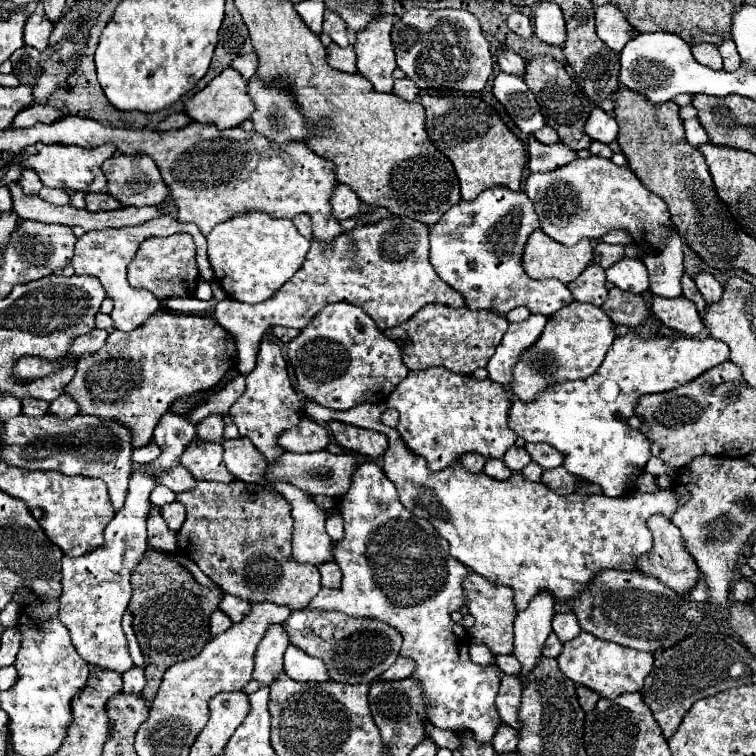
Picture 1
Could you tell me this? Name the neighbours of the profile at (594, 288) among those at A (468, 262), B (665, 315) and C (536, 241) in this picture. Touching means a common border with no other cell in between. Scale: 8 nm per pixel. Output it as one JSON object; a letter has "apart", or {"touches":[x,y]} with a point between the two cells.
{"A":{"touches":[570,291]},"B":"apart","C":{"touches":[580,273]}}

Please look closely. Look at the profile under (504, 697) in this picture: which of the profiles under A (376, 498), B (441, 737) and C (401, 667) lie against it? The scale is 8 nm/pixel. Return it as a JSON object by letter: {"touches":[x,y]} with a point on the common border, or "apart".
{"A":{"touches":[495,699]},"B":"apart","C":"apart"}

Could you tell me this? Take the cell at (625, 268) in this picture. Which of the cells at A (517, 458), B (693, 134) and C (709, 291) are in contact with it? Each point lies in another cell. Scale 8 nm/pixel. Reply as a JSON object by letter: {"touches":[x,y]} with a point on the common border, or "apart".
{"A":"apart","B":"apart","C":"apart"}

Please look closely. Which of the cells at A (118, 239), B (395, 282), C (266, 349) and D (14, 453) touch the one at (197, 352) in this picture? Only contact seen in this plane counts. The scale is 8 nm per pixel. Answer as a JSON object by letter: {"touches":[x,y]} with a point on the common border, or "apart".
{"A":{"touches":[139,325]},"B":{"touches":[228,335]},"C":"apart","D":{"touches":[116,419]}}

